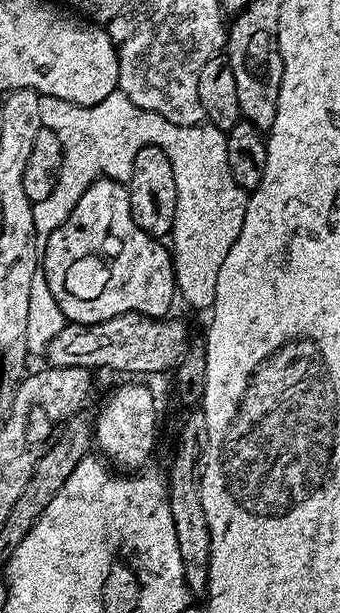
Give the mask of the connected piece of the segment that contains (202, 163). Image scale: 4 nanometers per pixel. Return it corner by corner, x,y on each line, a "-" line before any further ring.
117,88
113,94
106,96
106,100
93,106
79,106
73,102
58,100
58,96
49,94
43,95
38,100
44,130
47,133
56,134
57,140
60,141
60,150
64,153
64,159
60,162
60,175
57,178
55,175
50,189
39,200
33,201
34,228
38,232
47,232
66,224
70,212
74,212
74,204
82,200
82,192
86,192
91,182
95,182
98,178
111,178
116,174
116,170
128,170
128,166
124,166
124,138
140,138
140,134
152,134
152,138
156,138
155,146
166,152
174,168
174,180
178,188
176,219
170,235
170,250
174,255
174,277
177,291
179,297
184,297
194,309
211,311
216,304
216,285
218,284
218,272
222,268
222,260
226,260
234,240
238,240
242,232
242,224
248,207
248,194
234,180
228,163
227,133
211,124
198,126
170,124
170,120
149,110
138,107
132,110
132,106
128,106
128,102
120,98
121,95
122,91

